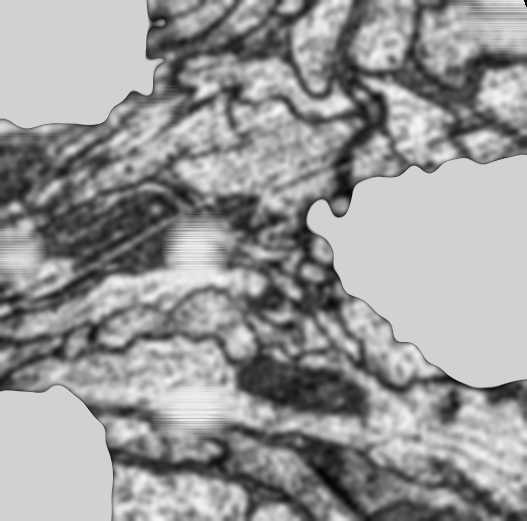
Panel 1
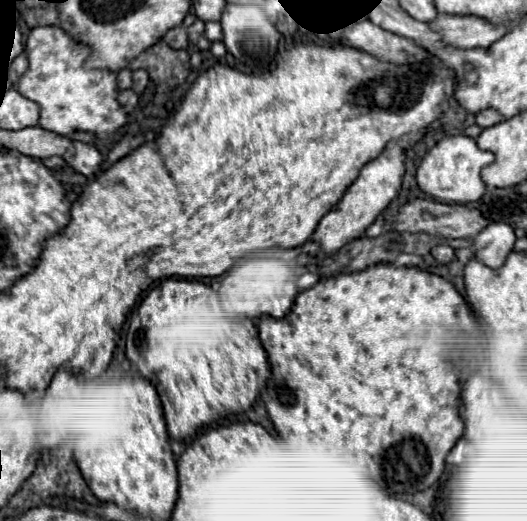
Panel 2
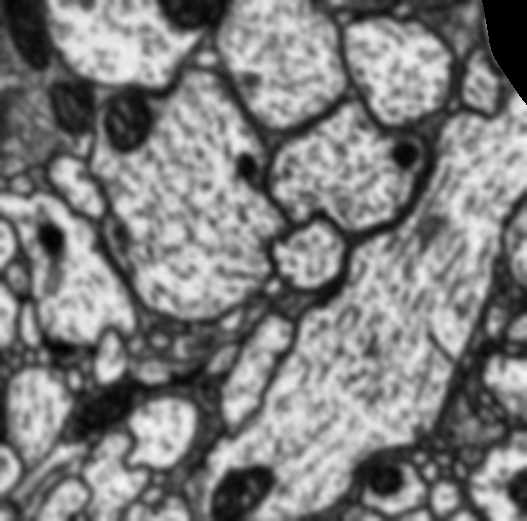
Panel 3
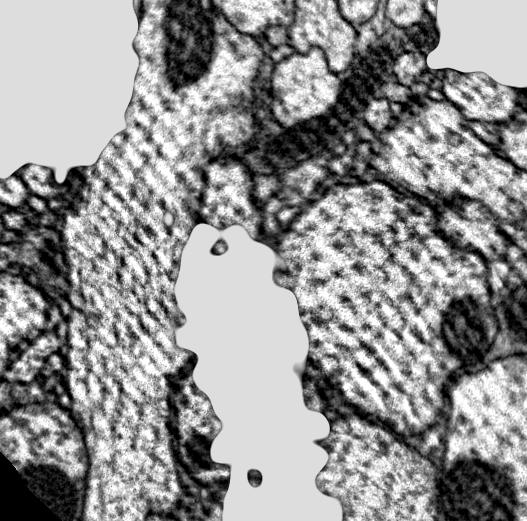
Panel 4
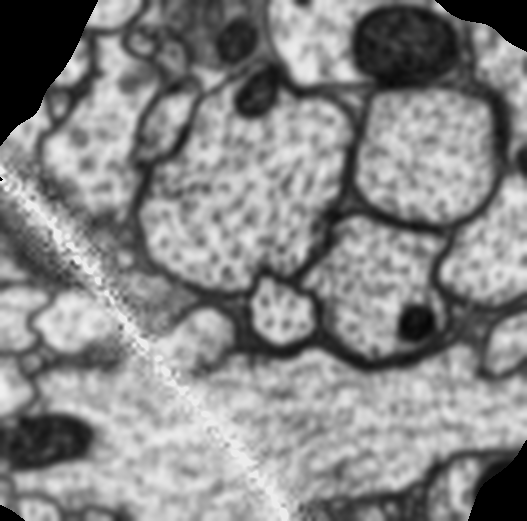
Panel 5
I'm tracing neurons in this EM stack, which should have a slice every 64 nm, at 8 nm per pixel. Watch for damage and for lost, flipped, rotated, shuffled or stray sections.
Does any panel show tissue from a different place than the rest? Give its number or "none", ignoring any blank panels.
1

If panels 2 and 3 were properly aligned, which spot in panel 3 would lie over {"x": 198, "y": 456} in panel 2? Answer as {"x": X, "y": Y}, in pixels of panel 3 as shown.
{"x": 331, "y": 93}

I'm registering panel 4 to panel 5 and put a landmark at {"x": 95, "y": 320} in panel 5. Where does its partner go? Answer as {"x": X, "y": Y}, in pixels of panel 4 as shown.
{"x": 303, "y": 105}

